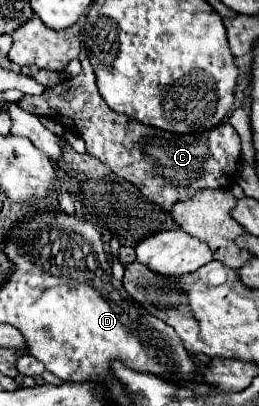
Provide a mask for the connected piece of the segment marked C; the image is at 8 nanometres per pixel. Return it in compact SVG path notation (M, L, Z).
M87 59L77 77L69 77L59 85L45 89L39 97L25 95L17 103L37 117L51 117L61 125L65 123L73 135L81 135L89 155L103 161L115 175L133 183L147 199L167 211L171 211L177 201L191 199L199 189L229 189L235 181L239 133L229 123L221 123L201 133L175 135L129 119L127 115L119 115L111 111L99 95L95 73Z

